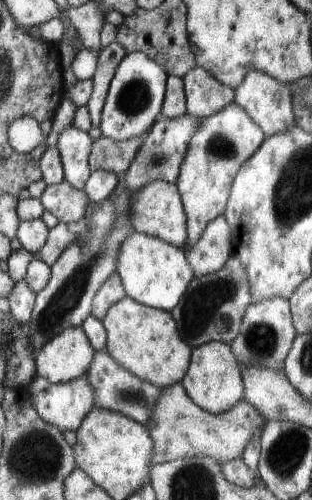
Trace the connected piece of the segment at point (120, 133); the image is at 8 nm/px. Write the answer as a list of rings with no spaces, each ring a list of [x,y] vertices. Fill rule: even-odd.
[[[141,52],[126,55],[111,80],[111,86],[109,86],[109,92],[104,102],[100,120],[102,135],[117,142],[149,132],[152,124],[161,118],[166,78],[162,67],[149,56]]]

